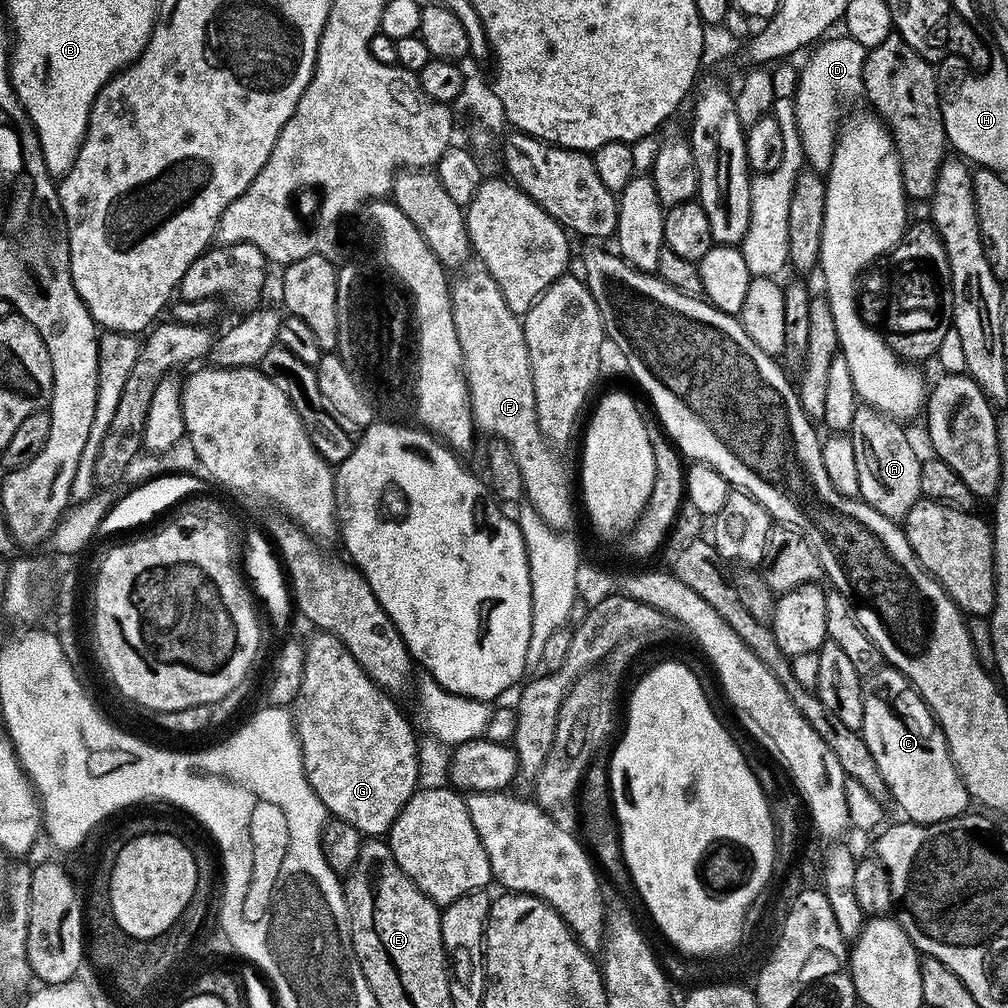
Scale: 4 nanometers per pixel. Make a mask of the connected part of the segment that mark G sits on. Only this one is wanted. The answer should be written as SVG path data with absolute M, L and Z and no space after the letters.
M317 631L312 635L316 636L310 637L304 644L302 690L298 694L298 698L294 705L294 723L296 726L296 736L300 739L302 758L304 759L304 773L316 797L322 801L325 809L327 809L335 819L346 822L350 826L354 826L354 830L358 830L361 837L383 837L392 829L392 823L398 818L402 806L406 806L406 802L418 791L418 785L421 783L421 781L419 782L420 760L416 757L416 732L412 729L411 722L404 717L403 710L396 705L399 703L397 703L393 697L389 696L388 693L383 692L380 687L368 677L366 670L362 670L362 666L358 666L358 662L354 662L354 654L350 654L350 650L346 650L346 646L339 638L331 636L328 632L321 631Z

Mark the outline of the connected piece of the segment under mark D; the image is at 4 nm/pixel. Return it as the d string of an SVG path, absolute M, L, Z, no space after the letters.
M847 36L841 38L825 39L821 41L814 49L808 62L805 64L799 78L796 88L796 100L794 102L794 118L796 120L796 128L800 136L799 145L804 153L807 165L819 173L825 173L833 160L833 150L836 148L836 138L840 129L840 98L848 97L854 94L861 95L863 93L863 76L865 58L867 56L867 48L862 46L860 42L854 41Z

